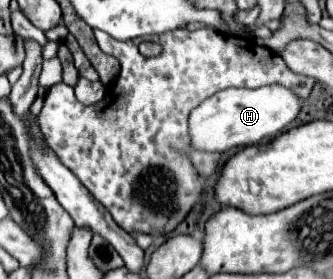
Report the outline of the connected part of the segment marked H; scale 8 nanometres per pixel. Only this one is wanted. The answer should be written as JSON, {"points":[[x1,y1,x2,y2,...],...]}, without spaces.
{"points":[[284,86,220,90,190,112,190,148,202,152,226,152,230,148,252,146,260,144,262,140,272,140,298,116,300,106,302,100]]}

